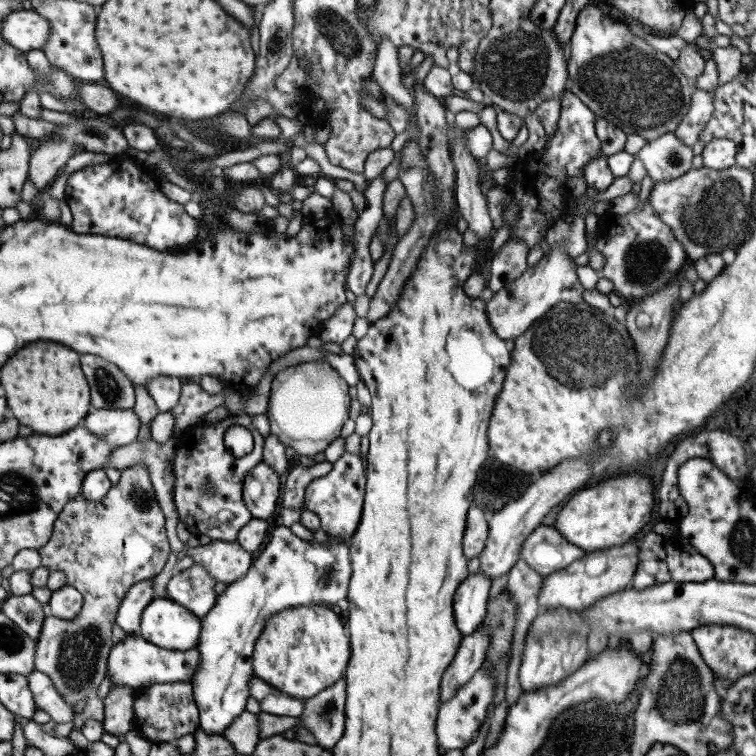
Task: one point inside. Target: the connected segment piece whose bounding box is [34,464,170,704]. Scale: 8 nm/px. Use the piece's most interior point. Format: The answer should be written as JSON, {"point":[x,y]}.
{"point":[102,547]}

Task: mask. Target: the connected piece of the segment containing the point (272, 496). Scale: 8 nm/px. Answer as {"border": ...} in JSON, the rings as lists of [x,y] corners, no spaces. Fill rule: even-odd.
{"border":[[[263,461],[257,463],[245,476],[242,482],[243,504],[251,513],[252,518],[265,521],[280,506],[279,498],[279,475]]]}

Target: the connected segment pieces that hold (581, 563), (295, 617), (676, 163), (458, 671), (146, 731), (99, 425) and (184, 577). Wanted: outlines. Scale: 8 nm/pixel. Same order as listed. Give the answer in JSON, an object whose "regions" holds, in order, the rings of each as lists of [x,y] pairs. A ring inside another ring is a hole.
{"regions":[[[[633,539],[598,551],[585,552],[566,568],[544,577],[537,600],[540,609],[563,607],[583,611],[593,606],[599,599],[623,590],[631,582],[637,566],[638,547]]],[[[299,605],[272,614],[254,642],[254,676],[283,694],[304,700],[329,688],[346,674],[349,639],[343,634],[342,617],[336,608]]],[[[664,131],[661,135],[647,140],[645,146],[637,154],[633,154],[634,158],[639,158],[643,163],[646,174],[652,181],[665,182],[667,180],[675,180],[690,169],[693,153],[691,147],[687,147],[673,135],[673,132]]],[[[484,626],[468,635],[463,635],[454,657],[443,671],[439,687],[439,702],[449,700],[482,666],[485,649],[489,644]]],[[[189,682],[151,684],[140,689],[132,702],[134,728],[145,740],[151,742],[176,741],[198,728],[198,710]]],[[[90,409],[80,424],[85,430],[103,439],[111,448],[131,444],[140,428],[137,416],[131,411]]],[[[197,564],[182,571],[174,571],[165,586],[165,598],[188,608],[200,619],[213,606],[216,595],[213,586],[216,580]]]]}

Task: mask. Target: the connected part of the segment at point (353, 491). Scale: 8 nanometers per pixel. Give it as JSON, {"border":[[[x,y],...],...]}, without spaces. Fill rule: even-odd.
{"border":[[[343,453],[323,476],[311,479],[304,490],[302,506],[314,512],[320,520],[320,528],[327,538],[347,542],[360,523],[364,484],[365,460],[358,454]]]}

